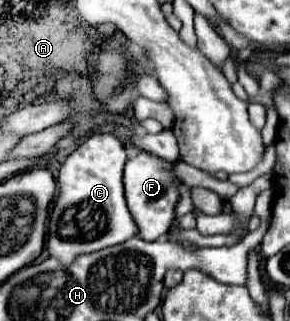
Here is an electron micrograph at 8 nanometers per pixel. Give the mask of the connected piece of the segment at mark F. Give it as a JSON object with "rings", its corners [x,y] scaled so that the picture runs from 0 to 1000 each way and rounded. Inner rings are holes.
{"rings":[[[479,474],[466,492],[438,498],[431,511],[431,542],[424,542],[424,573],[431,573],[431,623],[452,673],[466,679],[466,698],[479,704],[479,741],[507,754],[534,754],[576,729],[590,692],[597,692],[597,648],[617,623],[617,573],[610,555],[590,536],[597,511]]]}

